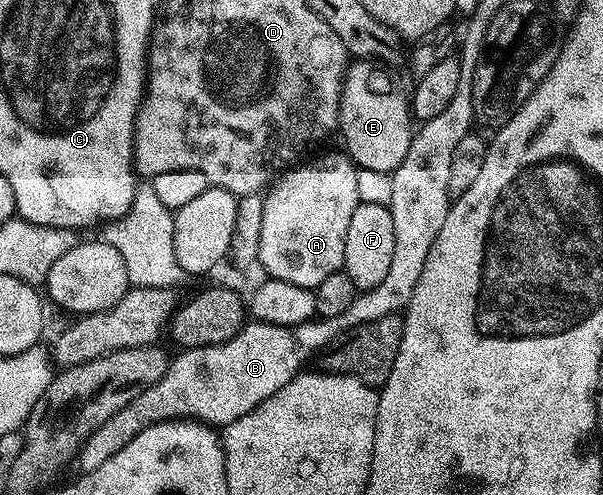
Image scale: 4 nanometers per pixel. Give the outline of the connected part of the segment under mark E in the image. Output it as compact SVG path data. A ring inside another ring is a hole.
M353 61L350 62L347 72L345 74L345 84L341 87L341 117L339 120L339 135L342 135L345 138L345 147L344 150L347 152L350 159L353 160L354 164L360 169L373 169L375 173L381 173L383 175L389 175L394 169L400 165L403 161L403 157L407 157L407 149L411 145L413 136L415 134L415 120L411 114L411 103L407 98L406 92L405 95L401 92L401 87L384 71L384 66L374 65L369 61Z

